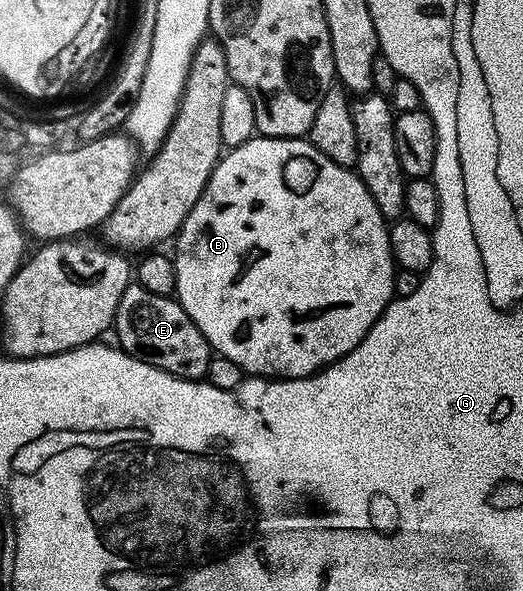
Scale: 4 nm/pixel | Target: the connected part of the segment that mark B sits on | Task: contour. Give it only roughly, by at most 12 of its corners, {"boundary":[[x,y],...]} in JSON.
{"boundary":[[305,137],[226,150],[175,298],[305,379],[393,302],[390,224]]}

